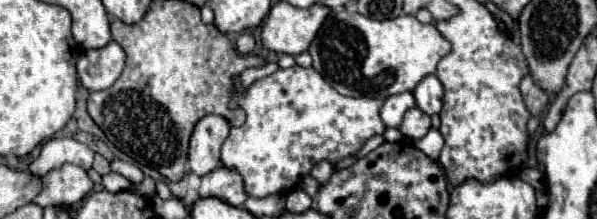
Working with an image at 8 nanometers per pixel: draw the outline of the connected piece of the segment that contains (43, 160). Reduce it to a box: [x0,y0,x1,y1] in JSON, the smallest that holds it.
[27,139,93,177]

